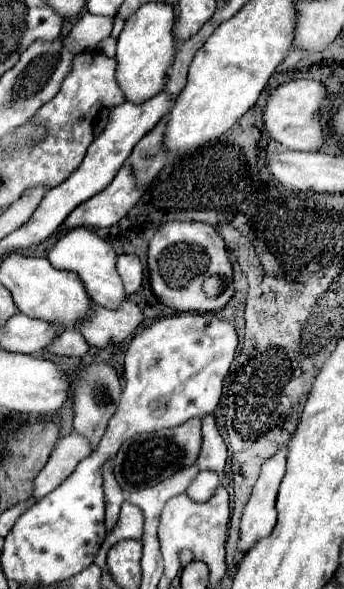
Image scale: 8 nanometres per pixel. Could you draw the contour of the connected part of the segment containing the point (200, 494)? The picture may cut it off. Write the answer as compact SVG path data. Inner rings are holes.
M199 471L195 481L191 481L191 485L187 487L187 495L195 501L195 503L203 503L209 501L211 495L215 493L215 489L219 487L221 477L215 471Z

